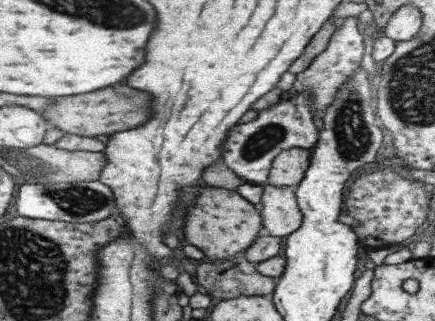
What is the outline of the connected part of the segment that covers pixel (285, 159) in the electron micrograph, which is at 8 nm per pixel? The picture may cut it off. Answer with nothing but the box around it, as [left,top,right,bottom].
[269,148,309,188]

